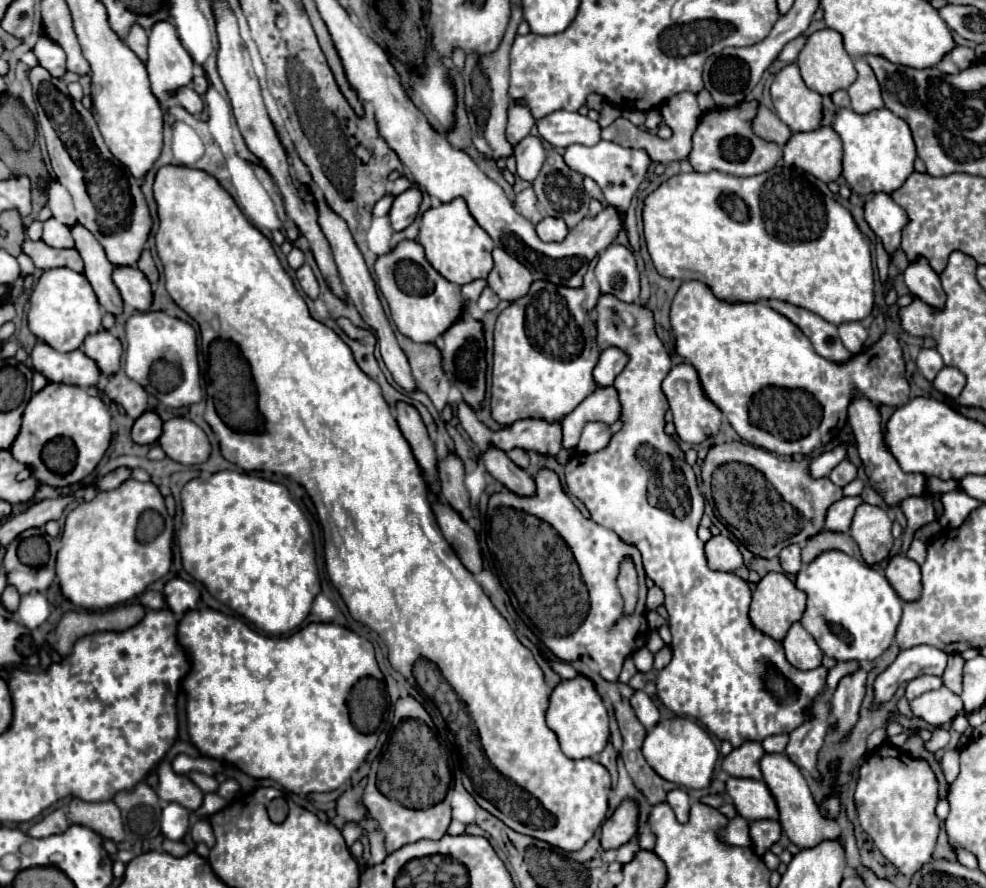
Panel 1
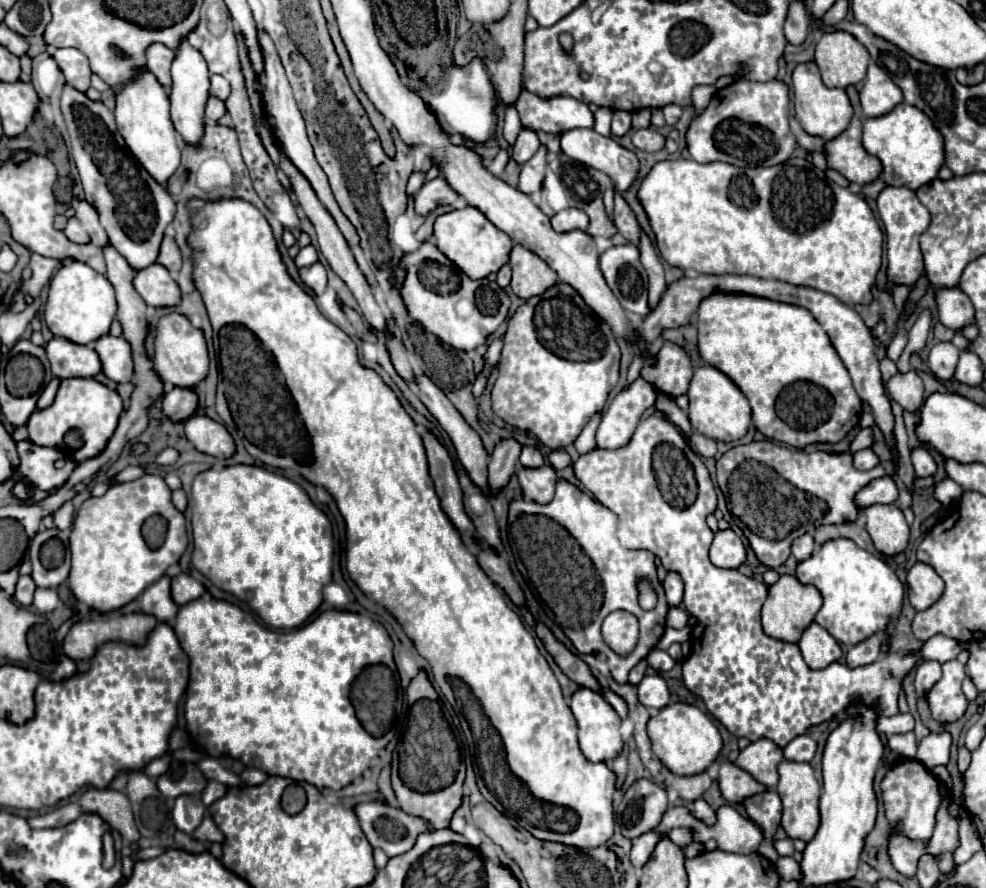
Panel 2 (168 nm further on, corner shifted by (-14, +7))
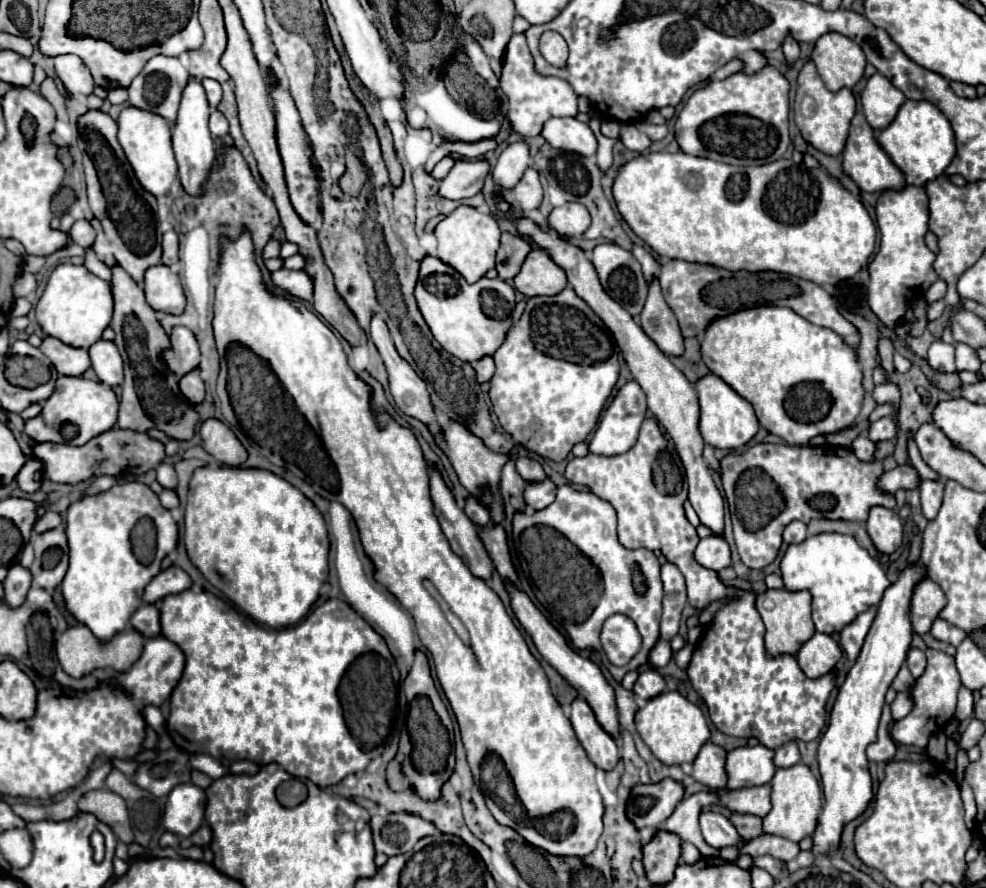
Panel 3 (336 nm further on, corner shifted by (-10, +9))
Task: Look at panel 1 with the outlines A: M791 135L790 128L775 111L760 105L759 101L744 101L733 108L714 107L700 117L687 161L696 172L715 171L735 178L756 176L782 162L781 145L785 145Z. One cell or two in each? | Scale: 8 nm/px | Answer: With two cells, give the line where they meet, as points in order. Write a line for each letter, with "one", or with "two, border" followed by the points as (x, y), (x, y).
A: two, border (759, 104), (748, 123), (749, 127), (760, 137), (780, 145)

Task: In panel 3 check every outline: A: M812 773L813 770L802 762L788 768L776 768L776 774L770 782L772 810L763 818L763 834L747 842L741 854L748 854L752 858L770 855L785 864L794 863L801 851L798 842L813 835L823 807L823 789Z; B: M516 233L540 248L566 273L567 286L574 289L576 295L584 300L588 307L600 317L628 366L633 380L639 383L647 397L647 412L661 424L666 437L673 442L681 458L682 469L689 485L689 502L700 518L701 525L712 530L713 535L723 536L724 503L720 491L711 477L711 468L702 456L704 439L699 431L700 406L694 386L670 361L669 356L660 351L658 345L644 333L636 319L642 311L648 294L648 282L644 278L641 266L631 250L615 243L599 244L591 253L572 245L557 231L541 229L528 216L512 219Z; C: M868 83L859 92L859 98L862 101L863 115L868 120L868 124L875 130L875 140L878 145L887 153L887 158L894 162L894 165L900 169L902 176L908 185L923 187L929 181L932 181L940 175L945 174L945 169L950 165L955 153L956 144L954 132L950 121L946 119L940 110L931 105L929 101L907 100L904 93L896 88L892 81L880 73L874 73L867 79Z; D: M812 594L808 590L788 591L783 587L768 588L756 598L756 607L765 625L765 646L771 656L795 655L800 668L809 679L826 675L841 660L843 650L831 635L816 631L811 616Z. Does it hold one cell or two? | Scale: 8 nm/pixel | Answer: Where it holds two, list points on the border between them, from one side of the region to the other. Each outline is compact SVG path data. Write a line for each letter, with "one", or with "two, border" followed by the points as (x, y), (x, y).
A: two, border (763, 834), (776, 834), (797, 842)
B: two, border (589, 254), (589, 259), (601, 286), (625, 310), (636, 317)
C: two, border (906, 99), (899, 106), (891, 121), (876, 132)
D: two, border (815, 630), (799, 647), (795, 655)

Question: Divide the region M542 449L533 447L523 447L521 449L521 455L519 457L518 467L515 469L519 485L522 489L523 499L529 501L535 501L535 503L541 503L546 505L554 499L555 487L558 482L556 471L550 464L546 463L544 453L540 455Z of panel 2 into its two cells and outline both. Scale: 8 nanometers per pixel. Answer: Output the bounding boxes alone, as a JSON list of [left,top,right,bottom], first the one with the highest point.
[[518,446,546,469],[514,463,558,505]]

